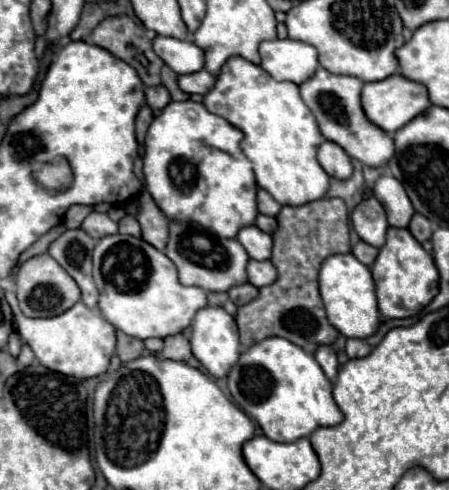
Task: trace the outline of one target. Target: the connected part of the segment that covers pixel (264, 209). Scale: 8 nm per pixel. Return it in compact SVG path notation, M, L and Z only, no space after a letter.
M259 188L257 190L257 208L259 208L261 214L275 216L281 210L281 204L277 204L269 192L265 192L263 188Z

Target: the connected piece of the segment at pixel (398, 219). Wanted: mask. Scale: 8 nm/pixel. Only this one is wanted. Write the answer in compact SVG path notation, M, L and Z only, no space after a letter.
M379 176L379 180L373 186L373 198L377 198L383 204L389 226L395 226L395 228L409 226L415 210L407 198L407 192L403 190L403 184L397 178Z

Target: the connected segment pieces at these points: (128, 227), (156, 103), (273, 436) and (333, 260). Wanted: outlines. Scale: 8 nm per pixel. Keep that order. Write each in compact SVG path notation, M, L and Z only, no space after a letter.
M123 216L121 220L119 220L119 232L121 234L131 234L131 236L141 236L141 230L139 230L139 222L137 222L137 218L135 216Z
M157 86L155 90L145 88L145 100L147 100L147 104L149 104L153 110L161 110L161 108L165 108L165 106L171 102L169 92L165 90L165 86Z
M271 336L247 348L243 352L243 362L237 362L227 374L227 386L235 404L247 416L255 418L263 434L273 442L295 442L299 438L307 438L313 430L321 426L335 426L343 420L339 406L335 406L335 400L331 398L331 382L323 374L317 360L311 354L307 354L303 348L295 346L285 338Z
M351 252L333 254L323 260L319 272L319 292L327 310L331 326L335 326L347 338L367 338L379 326L379 310L375 298L375 286L369 266L361 264Z

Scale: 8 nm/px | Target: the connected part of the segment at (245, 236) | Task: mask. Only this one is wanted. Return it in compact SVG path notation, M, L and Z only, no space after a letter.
M243 226L237 234L237 240L247 250L249 258L253 258L253 260L269 260L271 258L271 250L273 250L271 234L259 230L257 226Z

